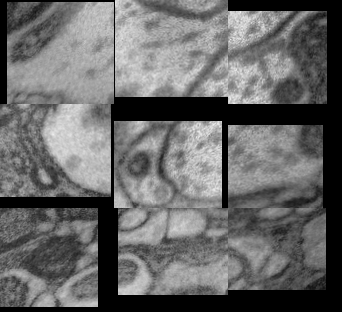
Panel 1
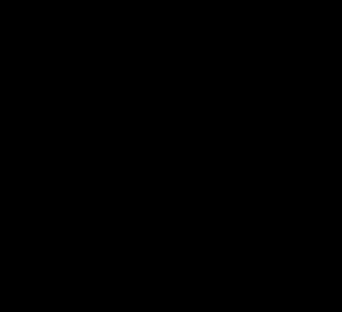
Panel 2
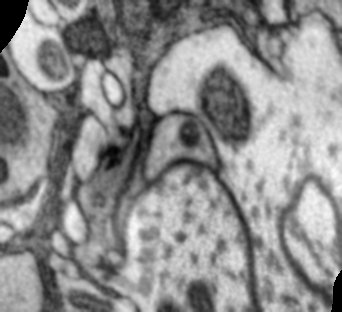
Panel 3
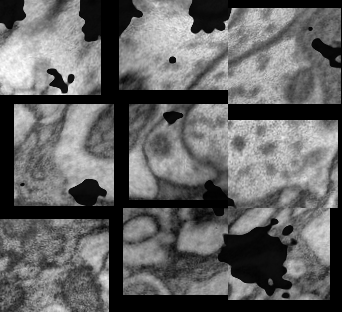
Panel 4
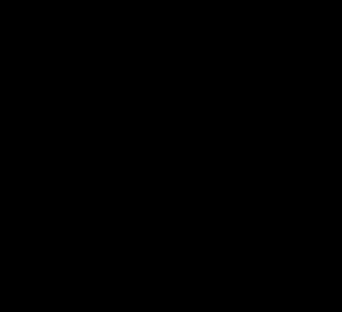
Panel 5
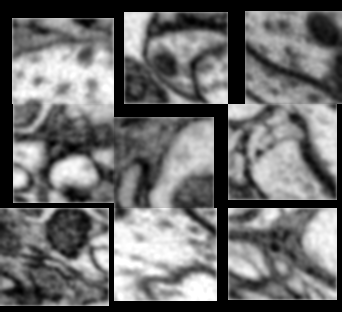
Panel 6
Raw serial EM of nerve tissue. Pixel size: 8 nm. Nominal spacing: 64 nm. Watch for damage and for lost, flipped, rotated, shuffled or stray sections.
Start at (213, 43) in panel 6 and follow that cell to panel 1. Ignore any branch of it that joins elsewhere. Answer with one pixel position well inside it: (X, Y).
(140, 174)

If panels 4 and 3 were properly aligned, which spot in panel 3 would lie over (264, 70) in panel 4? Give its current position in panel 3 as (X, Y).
(225, 274)

